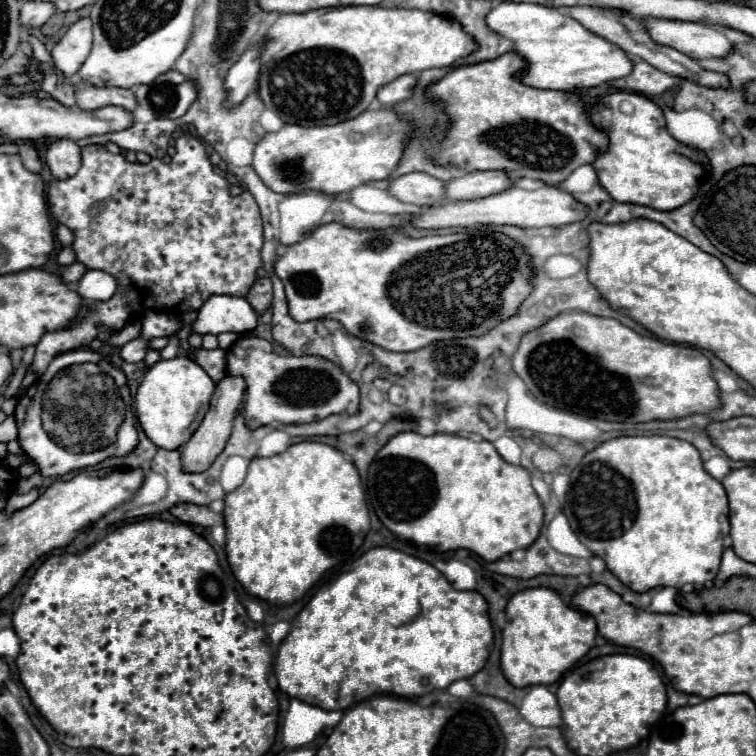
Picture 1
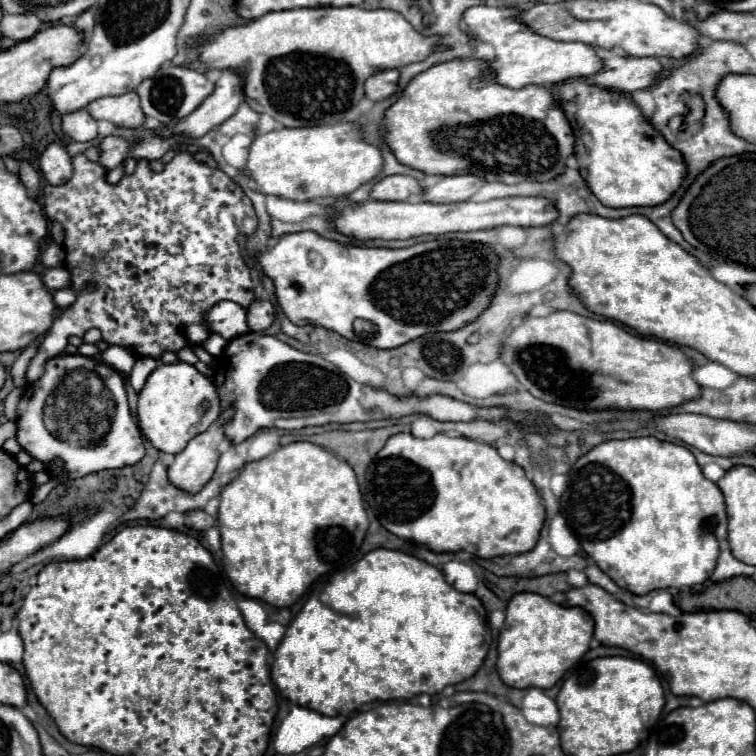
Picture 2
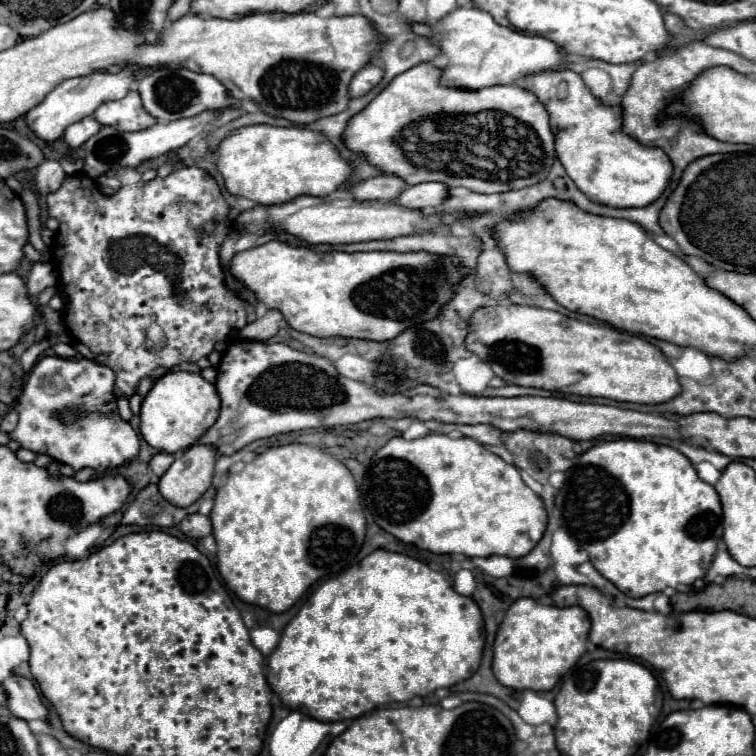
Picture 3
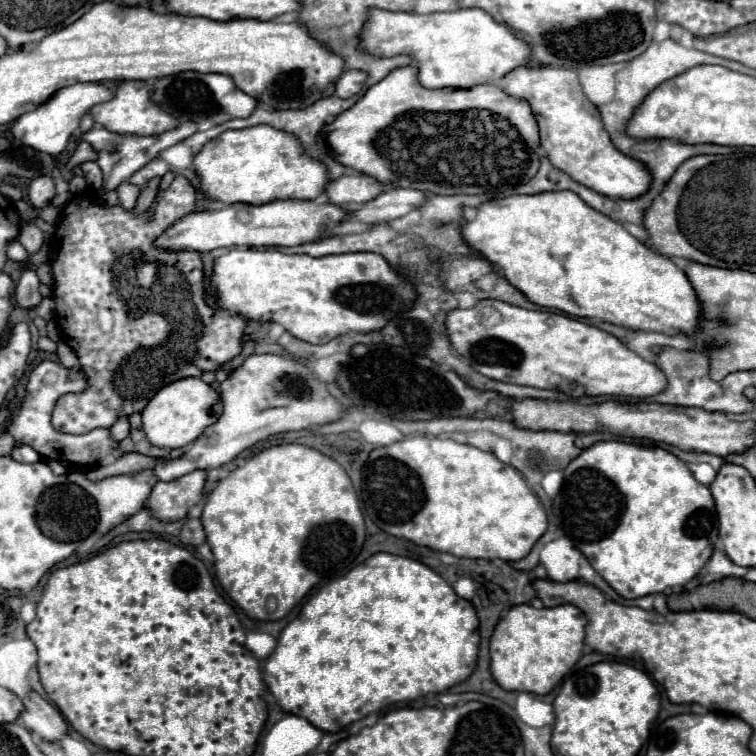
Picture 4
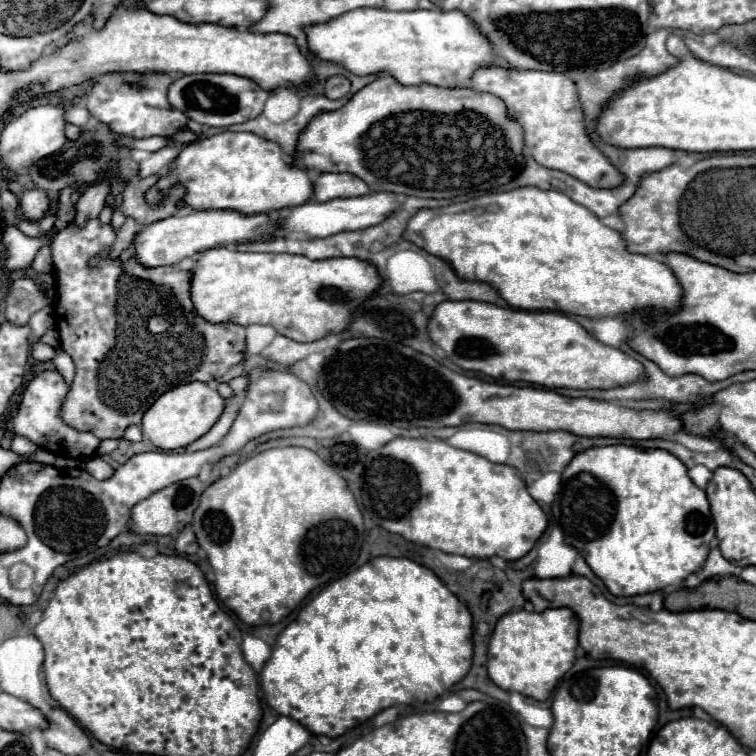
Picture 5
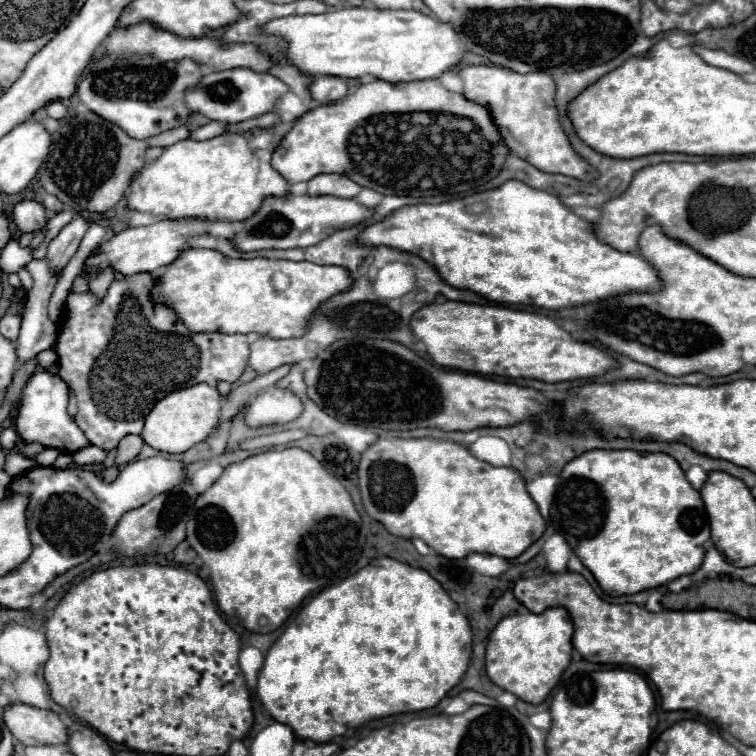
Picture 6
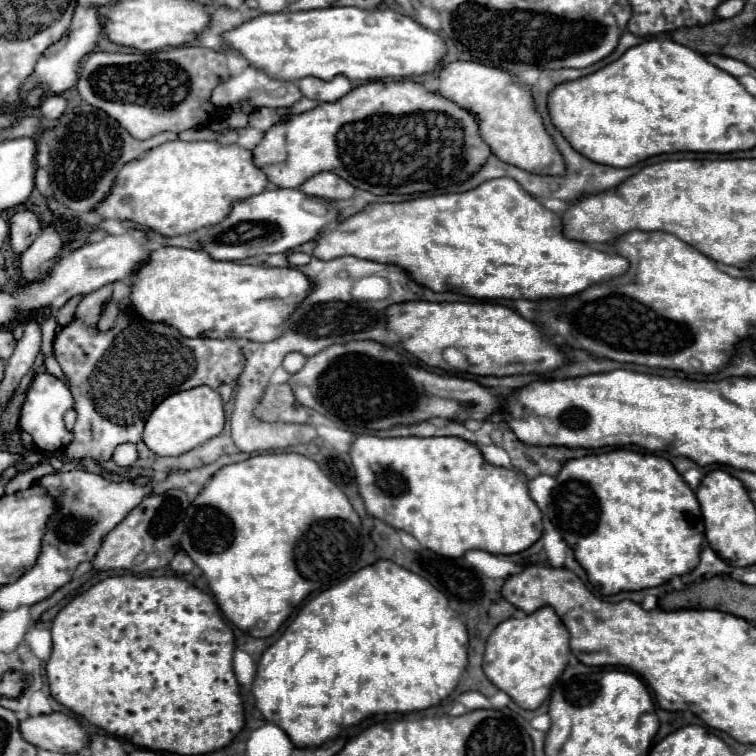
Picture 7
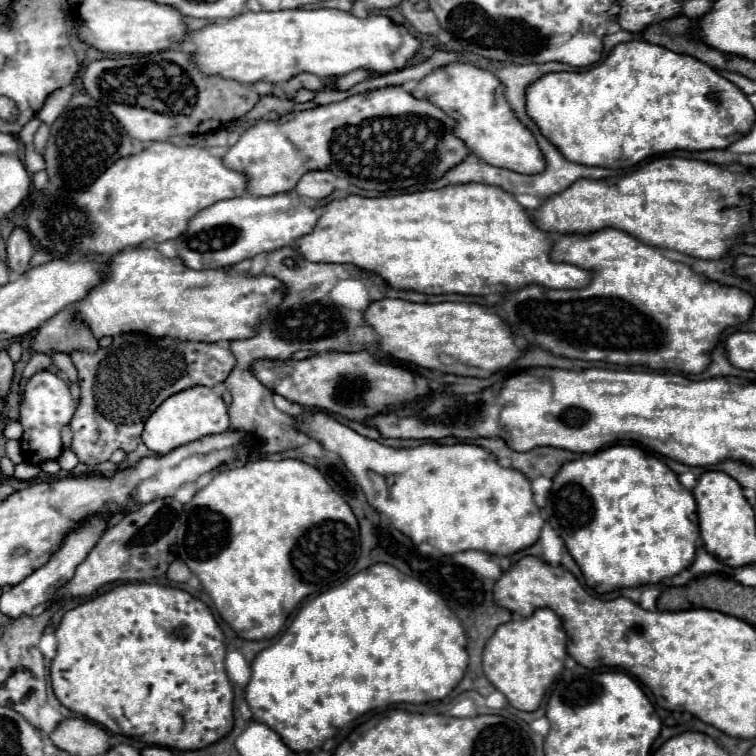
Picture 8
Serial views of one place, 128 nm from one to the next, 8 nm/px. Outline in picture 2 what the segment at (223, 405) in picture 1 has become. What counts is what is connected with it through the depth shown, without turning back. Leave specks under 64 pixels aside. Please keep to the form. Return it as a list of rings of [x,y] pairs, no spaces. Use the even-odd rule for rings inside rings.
[[[232,410],[220,414],[216,424],[194,436],[188,446],[174,456],[174,462],[168,466],[168,482],[186,494],[198,494],[214,476],[218,464],[218,448],[224,442],[224,424],[232,418]]]

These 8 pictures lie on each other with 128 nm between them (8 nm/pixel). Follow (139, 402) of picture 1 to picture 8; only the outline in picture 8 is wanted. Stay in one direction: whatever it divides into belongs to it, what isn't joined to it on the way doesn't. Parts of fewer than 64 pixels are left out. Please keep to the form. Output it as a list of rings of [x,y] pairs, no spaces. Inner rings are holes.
[[[192,386],[188,390],[182,390],[170,398],[166,398],[146,420],[142,442],[154,452],[154,454],[168,454],[172,448],[190,444],[192,440],[200,440],[208,434],[220,434],[230,428],[230,416],[228,406],[224,400],[214,394],[208,386]]]

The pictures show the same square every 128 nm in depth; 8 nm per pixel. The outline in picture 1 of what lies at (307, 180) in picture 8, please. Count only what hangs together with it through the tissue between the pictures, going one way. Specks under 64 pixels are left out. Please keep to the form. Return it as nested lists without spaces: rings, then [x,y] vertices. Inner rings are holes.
[[[412,172],[392,180],[388,192],[400,202],[430,206],[444,200],[444,182],[422,172]]]

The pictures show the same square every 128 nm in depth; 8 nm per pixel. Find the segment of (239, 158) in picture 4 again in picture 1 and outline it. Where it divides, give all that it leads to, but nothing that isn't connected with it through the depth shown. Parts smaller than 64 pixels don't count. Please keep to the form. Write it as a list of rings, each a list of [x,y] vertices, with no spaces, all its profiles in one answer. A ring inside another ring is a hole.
[[[390,108],[366,110],[334,126],[306,128],[284,124],[278,132],[266,134],[256,144],[252,168],[260,180],[278,194],[296,194],[302,190],[318,190],[324,194],[350,192],[360,184],[388,178],[402,156],[406,136],[406,120],[400,120]]]

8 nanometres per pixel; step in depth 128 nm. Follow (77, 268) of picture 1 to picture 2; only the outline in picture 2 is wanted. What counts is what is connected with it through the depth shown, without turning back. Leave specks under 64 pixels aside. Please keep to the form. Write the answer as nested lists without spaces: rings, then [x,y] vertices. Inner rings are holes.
[[[64,266],[46,268],[46,270],[42,272],[42,282],[44,282],[46,290],[54,292],[54,290],[60,290],[60,288],[70,286],[70,276],[68,276],[68,270],[66,270]]]

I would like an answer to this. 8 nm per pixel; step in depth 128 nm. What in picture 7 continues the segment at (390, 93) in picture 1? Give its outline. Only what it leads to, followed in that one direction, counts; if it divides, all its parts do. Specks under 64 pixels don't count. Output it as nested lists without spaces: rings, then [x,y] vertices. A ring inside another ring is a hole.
[[[336,76],[334,80],[320,80],[320,78],[302,78],[300,90],[306,98],[318,100],[318,102],[334,102],[348,94],[354,88],[354,84],[346,76]]]

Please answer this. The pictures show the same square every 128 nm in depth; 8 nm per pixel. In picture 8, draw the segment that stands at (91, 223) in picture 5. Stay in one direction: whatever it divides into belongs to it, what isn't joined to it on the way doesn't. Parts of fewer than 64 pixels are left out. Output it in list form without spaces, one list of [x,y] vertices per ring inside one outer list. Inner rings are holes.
[[[122,334],[112,340],[110,348],[100,348],[94,354],[72,352],[70,358],[78,368],[80,390],[82,390],[78,410],[70,422],[74,434],[70,450],[78,456],[82,464],[100,464],[108,460],[114,450],[124,450],[124,452],[136,450],[140,444],[140,434],[146,418],[166,398],[198,384],[214,386],[218,382],[224,382],[236,362],[226,342],[216,342],[216,344],[180,342],[174,338],[150,338],[146,334]]]

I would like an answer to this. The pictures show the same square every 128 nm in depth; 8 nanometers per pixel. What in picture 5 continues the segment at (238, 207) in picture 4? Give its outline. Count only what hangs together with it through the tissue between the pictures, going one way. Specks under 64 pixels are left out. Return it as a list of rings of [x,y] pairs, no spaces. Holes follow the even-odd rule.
[[[202,210],[202,212],[178,214],[152,222],[134,236],[132,244],[134,244],[136,262],[142,264],[144,268],[154,268],[154,266],[178,264],[182,258],[188,258],[192,254],[204,252],[220,244],[236,244],[260,236],[270,236],[270,234],[272,234],[272,218],[268,214],[244,216],[232,210]]]

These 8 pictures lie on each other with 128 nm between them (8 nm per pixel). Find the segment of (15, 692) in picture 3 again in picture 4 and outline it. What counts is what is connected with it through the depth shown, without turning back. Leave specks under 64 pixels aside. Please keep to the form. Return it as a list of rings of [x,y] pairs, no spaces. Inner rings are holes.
[[[30,692],[22,702],[26,710],[20,720],[30,732],[40,734],[44,742],[60,742],[64,736],[68,736],[68,722],[54,704],[36,692]]]

